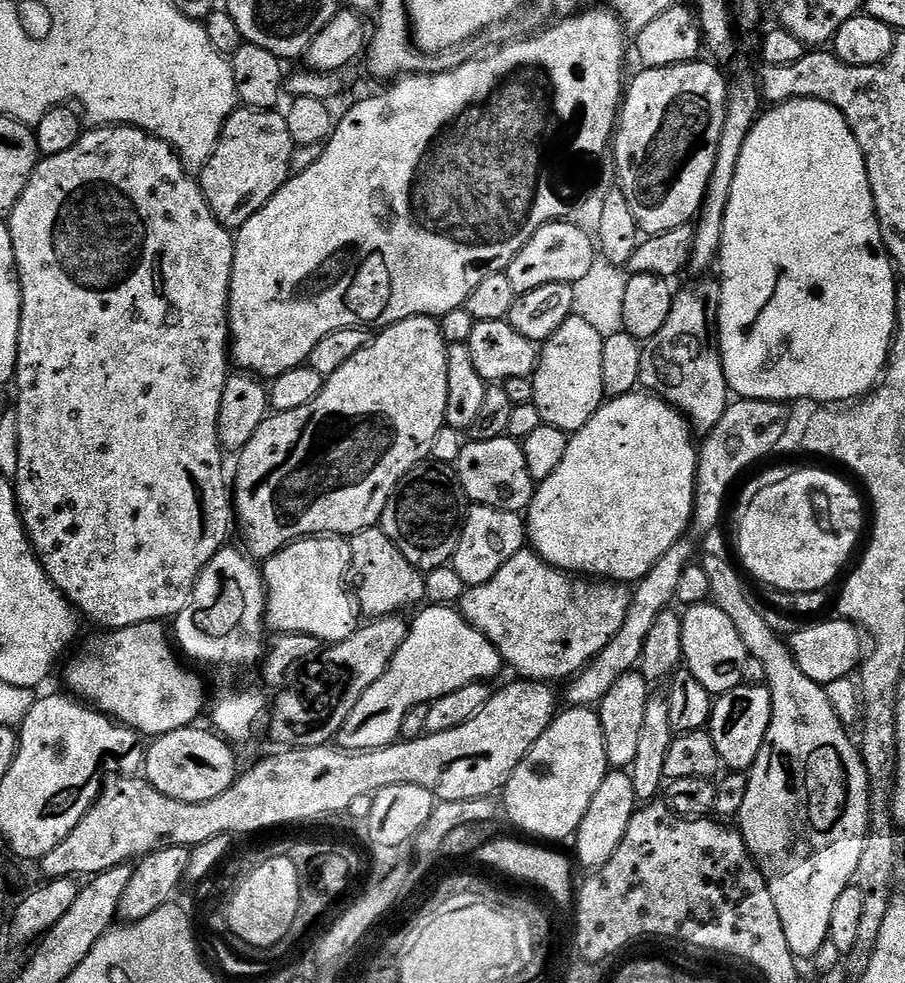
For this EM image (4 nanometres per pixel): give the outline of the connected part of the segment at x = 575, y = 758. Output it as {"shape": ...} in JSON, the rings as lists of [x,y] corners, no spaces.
{"shape":[[[565,707],[553,719],[552,724],[542,734],[542,738],[538,738],[538,742],[534,742],[534,746],[526,754],[526,758],[522,758],[522,762],[512,772],[512,777],[508,779],[507,784],[502,789],[502,797],[504,796],[504,806],[502,802],[502,812],[508,815],[508,820],[516,828],[521,828],[523,835],[528,838],[535,838],[540,842],[556,842],[552,840],[564,840],[575,837],[578,826],[582,822],[582,818],[586,814],[586,810],[590,810],[590,802],[594,798],[594,794],[598,794],[598,786],[602,786],[602,782],[608,776],[610,765],[606,758],[606,746],[604,745],[604,735],[602,734],[602,724],[600,722],[599,711],[592,708],[574,708]]]}

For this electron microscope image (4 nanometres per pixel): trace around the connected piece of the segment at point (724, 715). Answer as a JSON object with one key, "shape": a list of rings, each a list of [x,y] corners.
{"shape":[[[741,683],[739,688],[715,697],[706,729],[714,742],[714,750],[720,755],[721,765],[725,769],[742,773],[747,773],[758,758],[758,750],[762,750],[762,742],[766,738],[772,717],[770,690],[763,683],[748,683]]]}

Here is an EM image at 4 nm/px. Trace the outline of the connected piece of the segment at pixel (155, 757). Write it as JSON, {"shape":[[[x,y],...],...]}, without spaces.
{"shape":[[[200,727],[174,730],[165,736],[155,737],[147,745],[143,775],[148,783],[166,794],[166,798],[178,798],[178,802],[210,802],[210,798],[226,794],[236,780],[238,767],[236,756],[232,753],[233,745],[215,731]]]}

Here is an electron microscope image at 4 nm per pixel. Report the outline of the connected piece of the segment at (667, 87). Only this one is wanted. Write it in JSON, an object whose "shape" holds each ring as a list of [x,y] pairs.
{"shape":[[[715,63],[700,64],[675,64],[665,68],[644,68],[636,77],[629,79],[626,91],[622,96],[622,103],[618,113],[618,123],[614,129],[614,148],[616,144],[616,176],[620,179],[618,190],[624,196],[626,206],[630,206],[630,214],[634,214],[636,227],[641,233],[648,236],[657,236],[663,232],[674,230],[683,224],[692,224],[695,221],[701,205],[704,204],[704,194],[708,189],[710,174],[714,168],[714,158],[718,154],[718,138],[722,136],[724,125],[724,109],[727,107],[728,94],[730,91],[729,81],[724,81],[724,76]]]}

